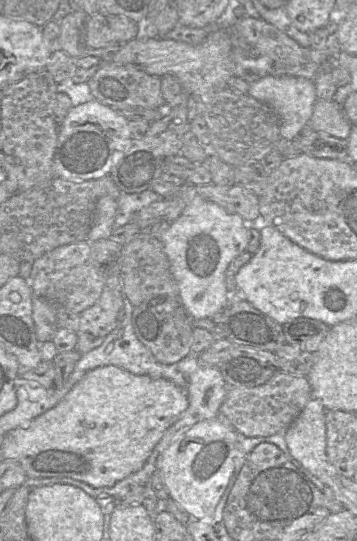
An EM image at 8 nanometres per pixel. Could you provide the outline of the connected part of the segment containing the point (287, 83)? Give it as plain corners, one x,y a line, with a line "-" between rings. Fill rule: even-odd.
267,75
250,83
248,94
268,104
277,113
280,119
280,135
287,140
296,140
299,137
303,127
309,124
317,101
314,81
298,76

